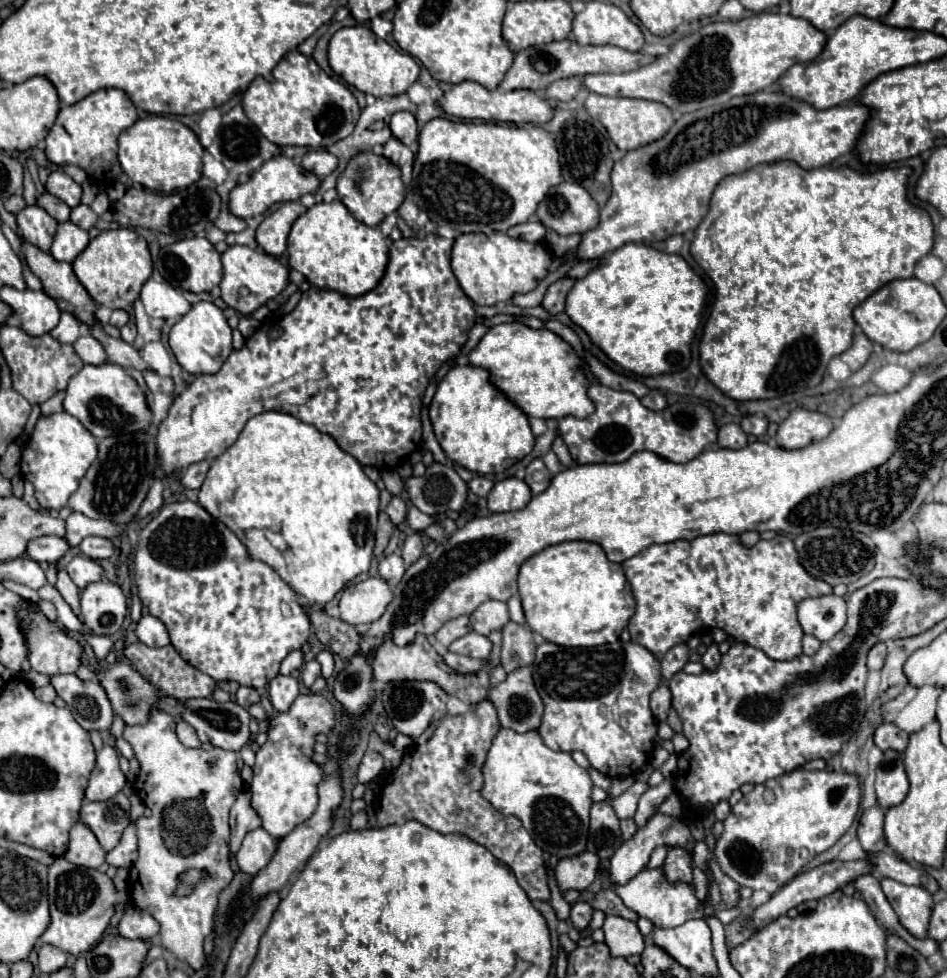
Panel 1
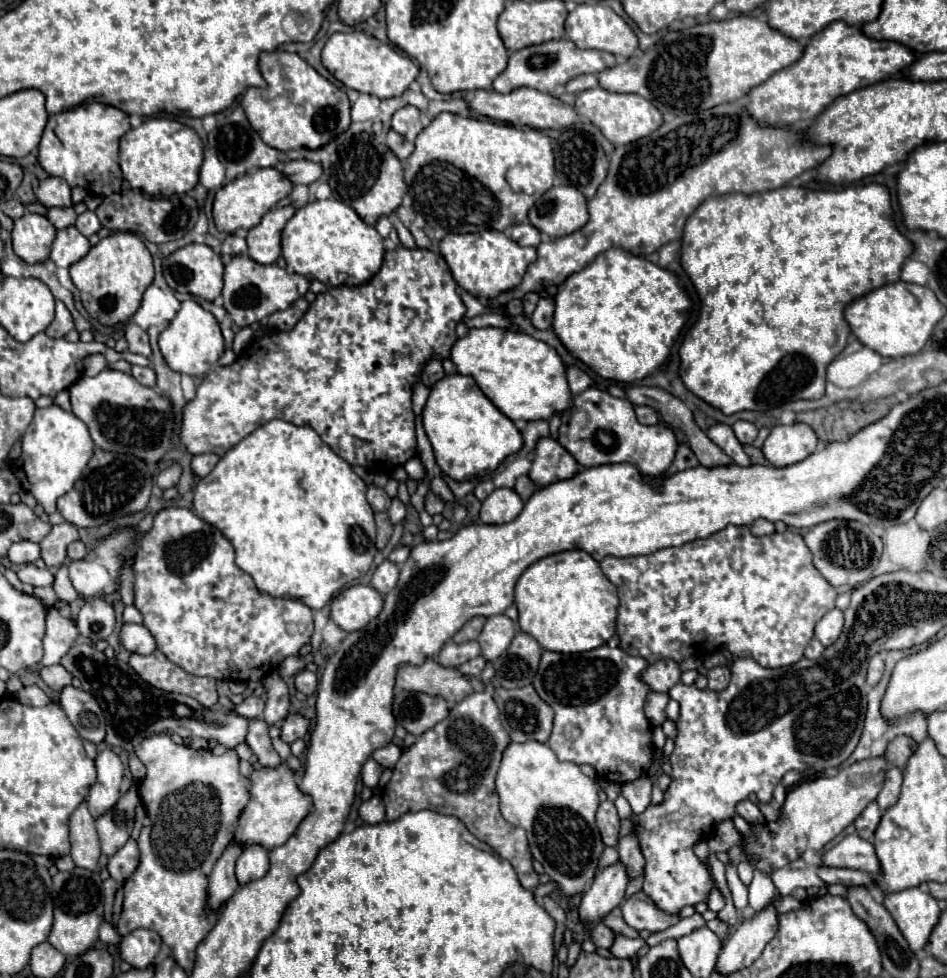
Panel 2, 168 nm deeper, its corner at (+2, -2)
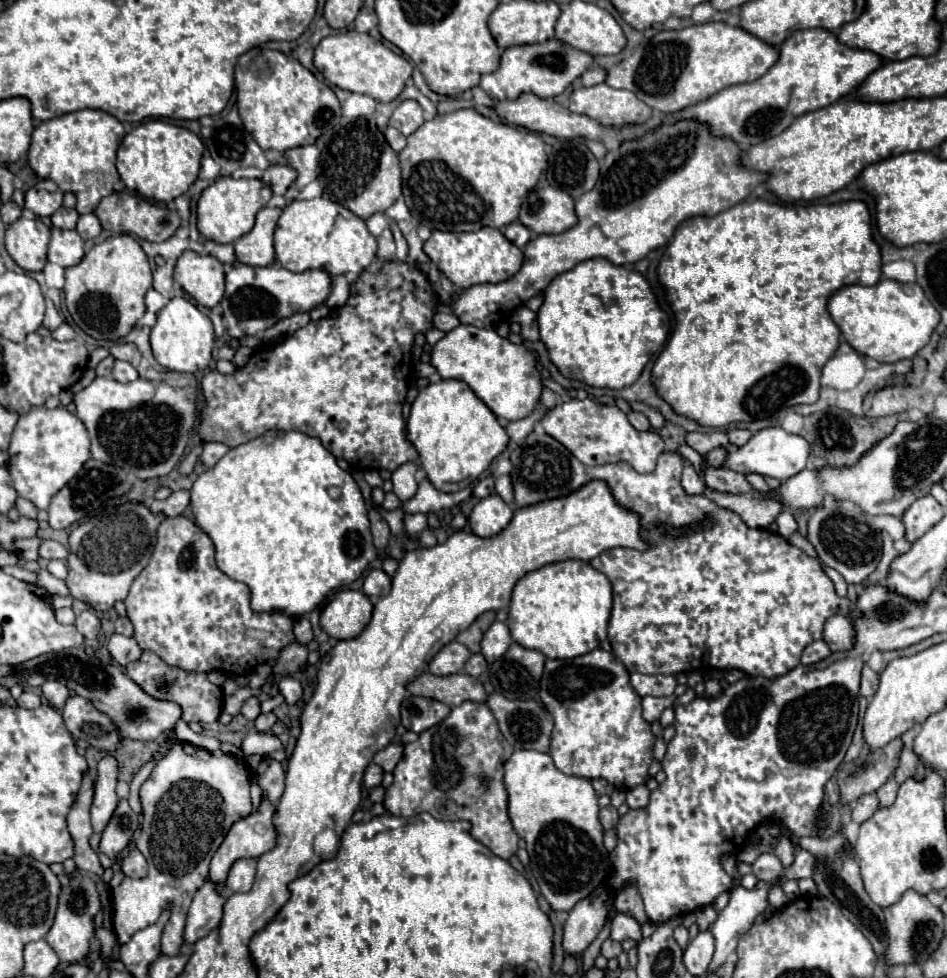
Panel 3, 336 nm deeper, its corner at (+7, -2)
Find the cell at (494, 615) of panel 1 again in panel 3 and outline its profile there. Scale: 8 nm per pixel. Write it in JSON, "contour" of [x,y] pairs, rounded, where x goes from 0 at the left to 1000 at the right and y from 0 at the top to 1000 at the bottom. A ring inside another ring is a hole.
{"contour":[[[522,636],[509,652],[509,669],[520,679],[539,663],[539,658],[541,658],[541,650],[536,640],[532,636]]]}

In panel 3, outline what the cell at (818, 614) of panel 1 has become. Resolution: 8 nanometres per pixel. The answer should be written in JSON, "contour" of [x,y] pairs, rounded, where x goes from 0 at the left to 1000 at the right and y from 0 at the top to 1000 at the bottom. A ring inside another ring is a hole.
{"contour":[[[879,630],[870,638],[870,654],[879,667],[900,665],[904,656],[904,644],[893,630]]]}

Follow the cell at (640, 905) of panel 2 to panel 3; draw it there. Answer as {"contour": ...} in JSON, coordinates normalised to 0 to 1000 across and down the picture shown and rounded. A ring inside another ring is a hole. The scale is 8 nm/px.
{"contour":[[[650,935],[646,941],[646,951],[644,951],[644,959],[650,963],[663,961],[663,959],[678,959],[676,955],[676,945],[661,935]]]}

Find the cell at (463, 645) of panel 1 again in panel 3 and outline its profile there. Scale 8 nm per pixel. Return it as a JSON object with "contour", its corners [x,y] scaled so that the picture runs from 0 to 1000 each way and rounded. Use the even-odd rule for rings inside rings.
{"contour":[[[475,656],[471,658],[454,677],[452,687],[458,691],[473,691],[473,689],[482,689],[490,683],[492,675],[496,673],[496,665],[486,658],[486,656]]]}

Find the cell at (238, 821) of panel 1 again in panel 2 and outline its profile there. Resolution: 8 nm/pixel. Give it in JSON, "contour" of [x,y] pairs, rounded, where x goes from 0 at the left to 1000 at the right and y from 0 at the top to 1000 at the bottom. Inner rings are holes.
{"contour":[[[244,861],[233,877],[229,879],[223,896],[221,896],[221,926],[229,930],[238,920],[242,920],[248,910],[252,908],[252,902],[248,898],[248,881],[254,873],[257,865],[250,861]]]}

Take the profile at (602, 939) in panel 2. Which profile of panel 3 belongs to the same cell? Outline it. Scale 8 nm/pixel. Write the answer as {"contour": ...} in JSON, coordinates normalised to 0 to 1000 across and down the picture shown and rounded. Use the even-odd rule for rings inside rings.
{"contour":[[[638,961],[638,965],[636,965],[636,978],[640,980],[640,982],[644,982],[644,980],[650,980],[653,975],[657,973],[657,965],[655,963],[648,963],[648,961]]]}

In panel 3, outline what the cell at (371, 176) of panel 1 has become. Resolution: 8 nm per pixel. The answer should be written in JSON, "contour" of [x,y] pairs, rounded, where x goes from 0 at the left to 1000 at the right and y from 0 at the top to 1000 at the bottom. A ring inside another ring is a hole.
{"contour":[[[386,121],[372,123],[351,139],[348,147],[340,153],[338,172],[344,196],[382,225],[389,225],[397,217],[410,215],[424,198],[420,157],[405,143],[399,129],[395,125],[386,125]]]}

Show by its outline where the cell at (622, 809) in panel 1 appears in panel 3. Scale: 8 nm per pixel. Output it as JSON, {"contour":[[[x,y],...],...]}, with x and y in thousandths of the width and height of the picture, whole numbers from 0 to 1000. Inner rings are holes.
{"contour":[[[678,802],[678,804],[672,804],[667,808],[663,808],[663,818],[661,822],[665,826],[680,826],[684,822],[684,816],[686,816],[686,808]]]}

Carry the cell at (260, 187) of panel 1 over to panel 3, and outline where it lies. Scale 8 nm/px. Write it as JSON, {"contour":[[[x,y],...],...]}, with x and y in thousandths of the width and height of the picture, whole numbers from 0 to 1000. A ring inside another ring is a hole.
{"contour":[[[230,182],[226,188],[222,188],[207,211],[207,231],[213,243],[226,245],[230,249],[245,249],[253,241],[262,239],[266,235],[270,217],[283,209],[287,202],[285,192],[281,192],[272,182]]]}

